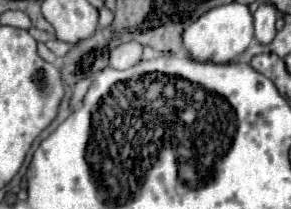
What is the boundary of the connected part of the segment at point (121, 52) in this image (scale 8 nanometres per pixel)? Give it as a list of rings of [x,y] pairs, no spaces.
[[[135,41],[123,43],[109,57],[109,65],[113,69],[129,69],[129,67],[133,67],[133,65],[137,65],[141,61],[141,55],[143,55],[143,45],[135,43]]]

